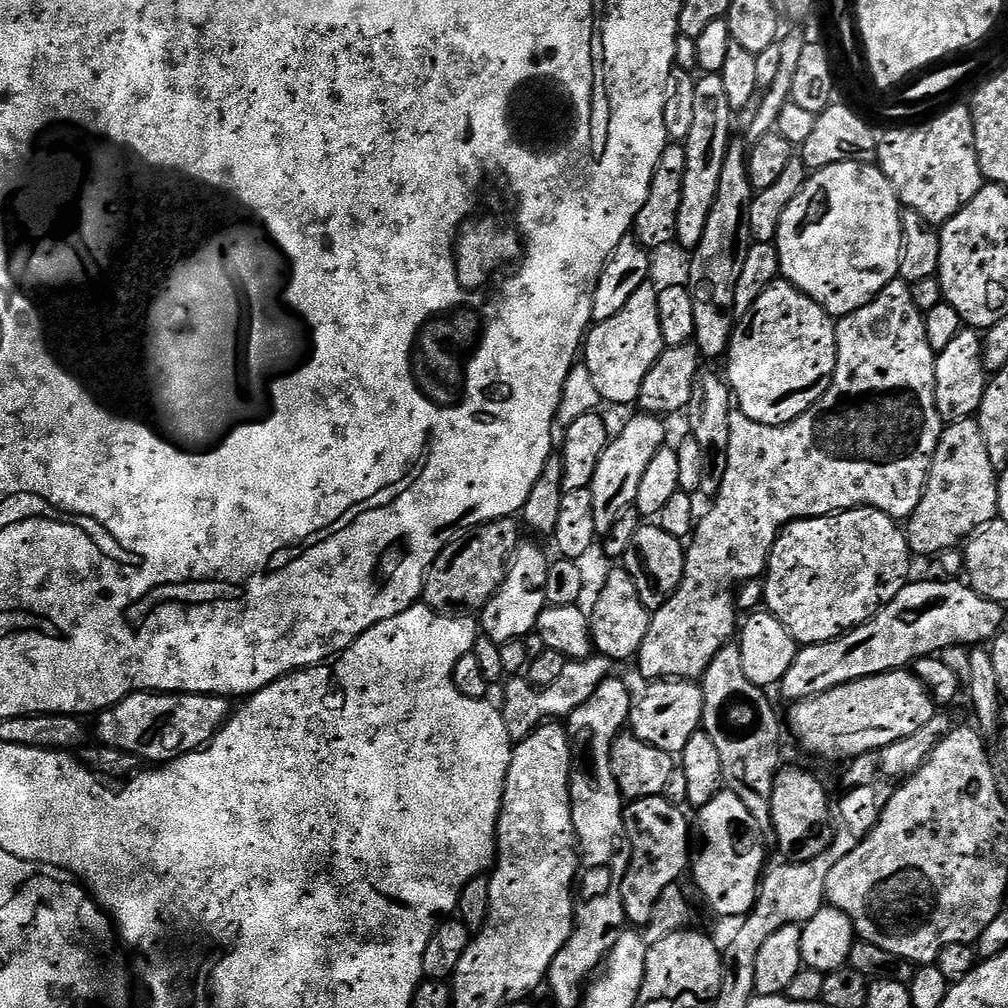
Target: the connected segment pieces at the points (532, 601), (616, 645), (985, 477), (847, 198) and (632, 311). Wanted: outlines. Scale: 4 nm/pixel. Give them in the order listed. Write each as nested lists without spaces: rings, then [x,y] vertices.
[[[524,542],[517,547],[502,586],[490,597],[488,605],[478,613],[478,628],[483,635],[489,636],[495,644],[502,645],[511,640],[523,640],[536,630],[538,614],[542,614],[546,607],[544,586],[549,563],[550,556],[538,545]]]
[[[623,566],[613,568],[616,569],[605,578],[596,596],[596,605],[590,608],[590,623],[593,649],[607,659],[621,662],[639,653],[652,618],[649,608],[642,606],[642,598],[638,598],[638,590],[634,590],[634,580],[628,571]]]
[[[979,419],[949,424],[940,433],[928,485],[914,514],[906,520],[908,547],[915,555],[936,556],[967,541],[982,525],[997,519],[999,506],[998,470],[990,462],[990,454],[986,454],[986,438],[982,438]]]
[[[838,162],[834,166],[815,169],[794,202],[782,214],[780,229],[775,238],[780,255],[780,276],[805,292],[833,318],[849,316],[880,295],[900,274],[902,254],[902,205],[900,196],[875,163]]]
[[[649,282],[634,290],[630,302],[626,302],[614,318],[592,324],[582,345],[582,362],[590,370],[590,378],[594,378],[594,386],[605,405],[635,405],[646,374],[666,347],[660,325],[658,288],[654,284]]]

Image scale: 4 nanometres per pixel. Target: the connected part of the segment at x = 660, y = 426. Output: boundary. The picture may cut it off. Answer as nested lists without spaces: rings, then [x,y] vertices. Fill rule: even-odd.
[[[636,414],[617,436],[615,433],[609,439],[608,448],[598,462],[598,470],[594,470],[591,486],[597,537],[603,538],[610,530],[610,526],[618,522],[618,514],[635,505],[638,485],[642,483],[642,474],[646,474],[646,466],[650,466],[654,454],[658,454],[658,450],[665,447],[664,424],[665,421],[659,416]]]

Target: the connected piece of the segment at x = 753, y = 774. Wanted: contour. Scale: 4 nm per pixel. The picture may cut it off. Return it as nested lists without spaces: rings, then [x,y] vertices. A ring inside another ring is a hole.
[[[730,642],[726,646],[722,646],[722,650],[718,650],[718,654],[714,654],[714,662],[710,662],[710,666],[704,671],[699,686],[702,690],[702,730],[714,742],[714,747],[718,750],[718,759],[722,762],[723,787],[732,792],[738,798],[738,802],[742,802],[742,806],[746,806],[748,812],[753,814],[759,814],[759,812],[771,813],[772,791],[774,790],[776,773],[782,767],[782,761],[780,761],[780,724],[782,728],[782,720],[781,717],[780,720],[776,717],[776,712],[772,709],[771,702],[768,701],[769,693],[763,688],[754,686],[754,682],[750,682],[750,678],[746,678],[746,670],[742,670],[742,654],[740,653],[739,643]]]

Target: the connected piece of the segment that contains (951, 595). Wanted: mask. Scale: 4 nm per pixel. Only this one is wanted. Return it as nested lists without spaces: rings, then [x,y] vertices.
[[[915,580],[898,590],[892,601],[871,620],[830,642],[803,645],[794,658],[794,666],[786,670],[779,682],[781,698],[787,702],[814,698],[855,680],[904,670],[923,656],[937,655],[939,648],[956,648],[959,644],[984,646],[995,640],[1005,627],[1005,605],[982,598],[967,583]]]

